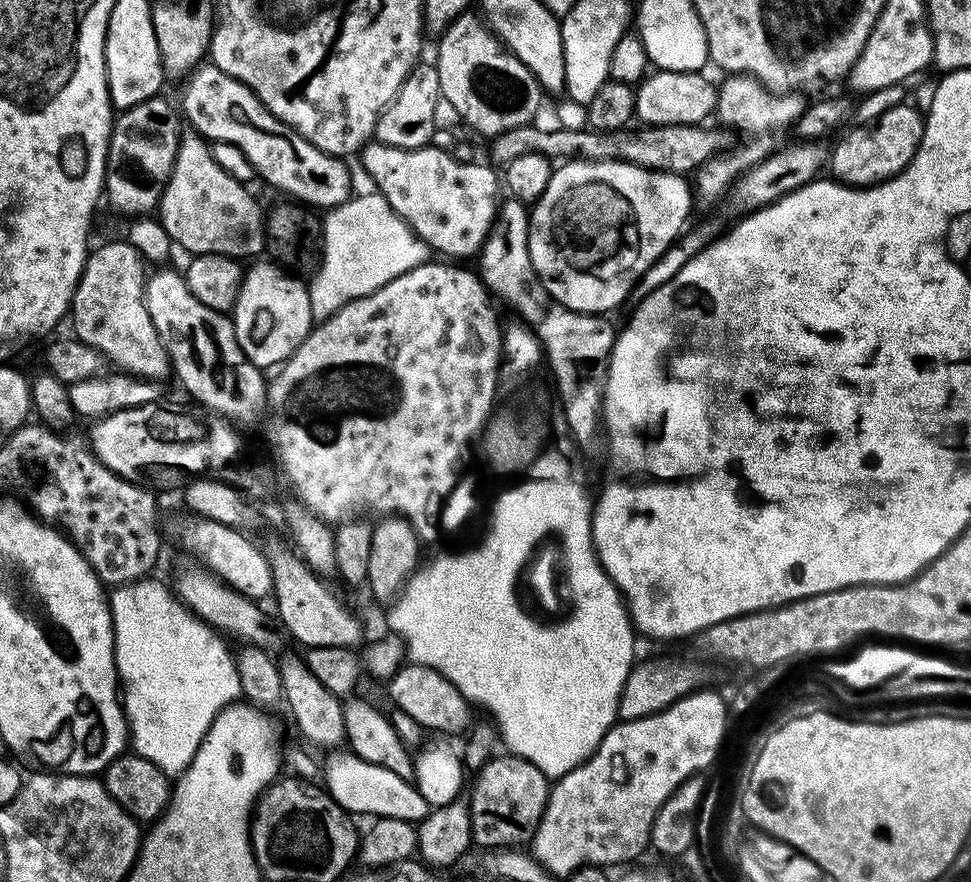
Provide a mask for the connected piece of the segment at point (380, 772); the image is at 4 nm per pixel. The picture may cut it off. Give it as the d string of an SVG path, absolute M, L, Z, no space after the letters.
M332 750L327 753L328 761L323 761L323 783L329 796L333 796L349 814L365 812L368 818L402 818L413 822L421 822L426 819L430 807L425 798L419 794L416 785L403 780L389 769L380 765L372 765L364 761L351 750Z

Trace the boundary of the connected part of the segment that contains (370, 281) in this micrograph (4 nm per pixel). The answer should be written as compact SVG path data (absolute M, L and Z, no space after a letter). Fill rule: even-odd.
M353 195L323 217L322 255L315 269L316 277L308 284L313 321L333 316L351 300L369 296L374 290L386 286L386 282L425 263L425 256L420 255L420 237L388 205L384 196L371 195Z

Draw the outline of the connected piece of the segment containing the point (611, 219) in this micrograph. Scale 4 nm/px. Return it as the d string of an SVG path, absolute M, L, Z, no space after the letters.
M569 159L555 169L546 186L546 190L535 200L530 208L528 221L528 253L532 268L536 271L542 287L547 290L553 299L571 311L591 314L610 314L623 300L627 301L632 295L632 288L642 278L642 274L671 244L676 243L689 223L688 215L694 211L693 189L683 175L660 171L654 168L643 168L642 165L629 164L624 160L581 160Z

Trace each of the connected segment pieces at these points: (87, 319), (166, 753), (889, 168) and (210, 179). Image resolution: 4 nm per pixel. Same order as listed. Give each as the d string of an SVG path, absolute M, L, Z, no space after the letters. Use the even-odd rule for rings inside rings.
M127 239L112 240L101 248L93 247L88 253L88 261L84 264L84 272L80 275L78 286L72 295L70 321L75 339L86 342L86 346L96 348L100 355L116 363L117 369L146 380L164 382L172 372L172 362L168 359L168 351L160 332L154 328L150 314L144 301L144 285L146 283L146 261L140 252L129 244Z
M152 579L135 580L133 584L122 584L111 589L112 625L114 626L114 642L116 643L116 675L122 685L122 707L128 721L130 744L136 755L154 762L154 766L158 766L163 772L179 774L186 770L186 766L194 758L206 730L212 725L217 714L241 695L240 679L236 673L236 661L233 653L230 648L228 652L227 646L219 640L218 637L220 636L193 611L185 607L174 595L173 589L169 585L167 588L162 581Z
M905 102L894 106L890 110L886 110L886 114L882 114L878 118L874 118L868 124L857 123L856 128L852 128L840 141L836 144L836 149L830 152L830 172L839 183L849 186L871 186L880 184L883 180L888 180L892 176L896 176L900 171L912 161L914 154L918 150L918 146L922 142L922 134L924 133L925 117L916 108L911 108L911 103Z
M184 134L181 135L180 145L178 146L178 154L176 155L176 161L174 162L174 170L170 174L168 179L168 185L164 187L164 193L160 199L160 206L158 209L158 219L161 226L166 230L169 241L173 245L181 244L182 247L188 251L188 254L195 254L201 256L207 252L213 252L214 254L222 254L223 256L231 256L233 258L245 258L244 256L256 256L261 251L262 253L266 248L266 241L264 239L264 217L265 213L260 212L260 208L256 205L256 200L247 192L245 181L235 180L230 178L230 174L226 174L226 170L222 170L222 166L218 166L218 162L214 160L214 154L210 147L209 141L201 135L197 134Z

